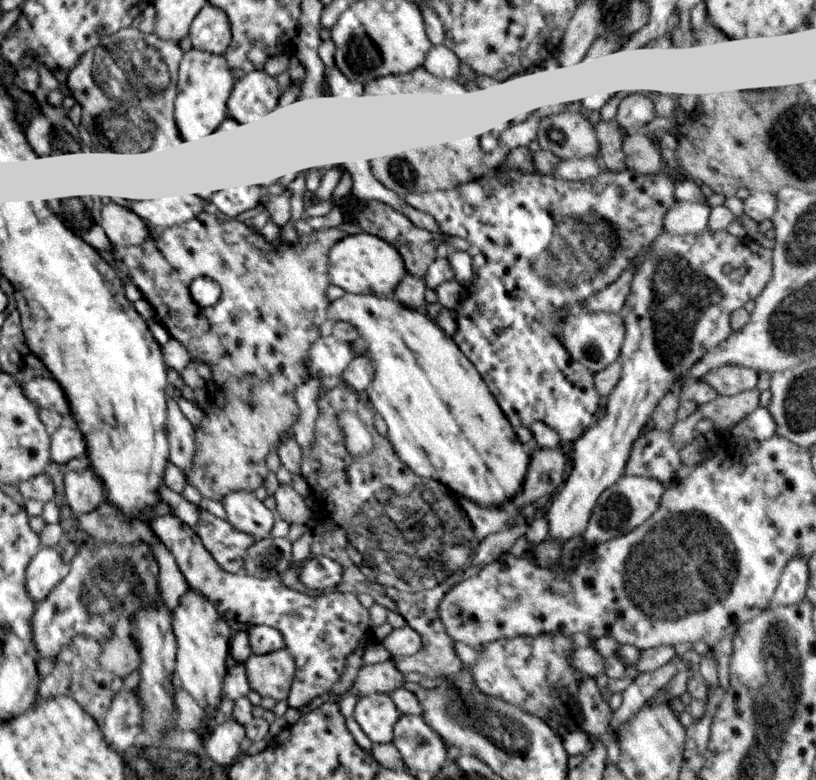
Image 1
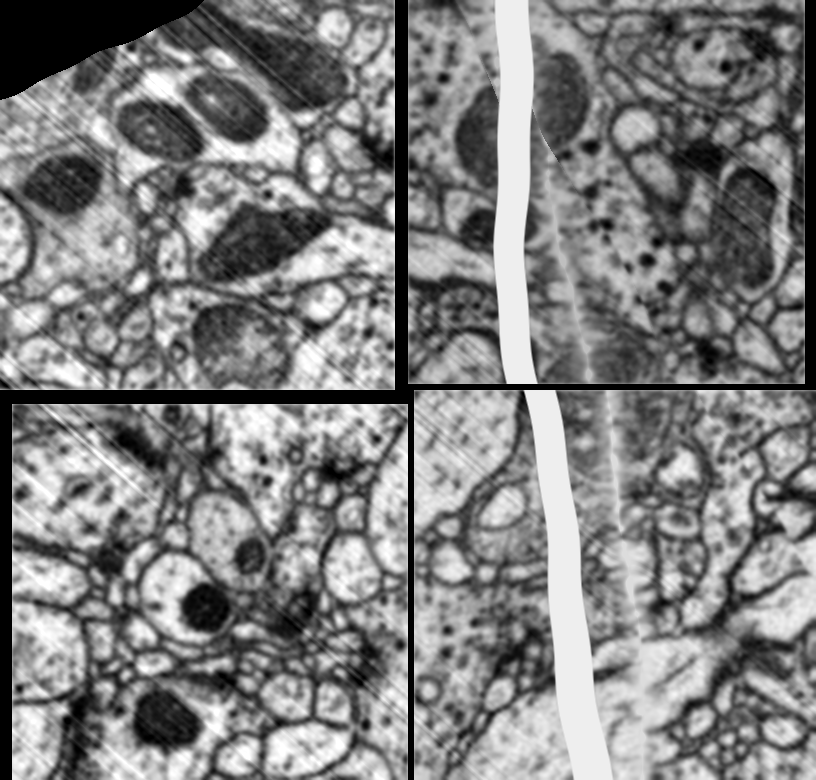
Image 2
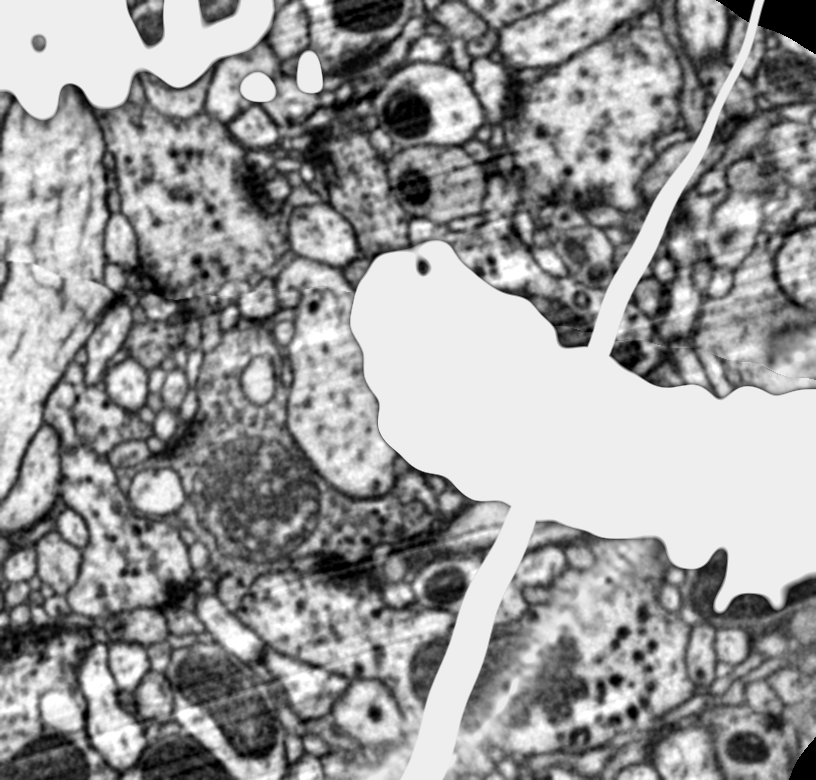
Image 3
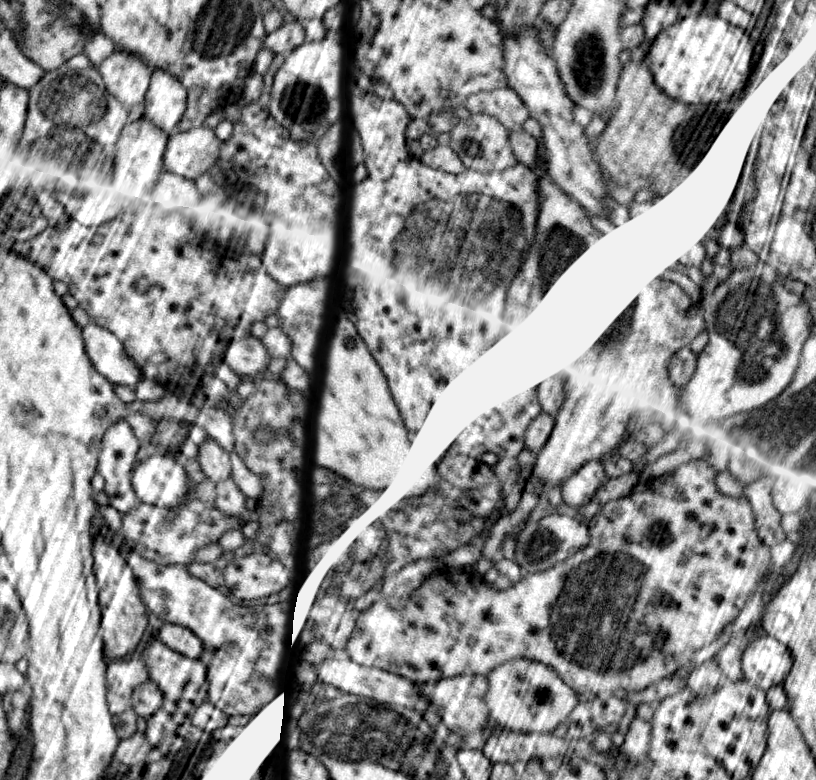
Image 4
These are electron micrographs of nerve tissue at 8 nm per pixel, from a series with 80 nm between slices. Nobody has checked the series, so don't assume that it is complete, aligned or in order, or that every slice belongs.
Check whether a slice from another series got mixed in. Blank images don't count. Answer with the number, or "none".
none

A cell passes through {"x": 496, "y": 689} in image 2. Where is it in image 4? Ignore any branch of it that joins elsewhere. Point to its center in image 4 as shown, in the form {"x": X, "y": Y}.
{"x": 105, "y": 351}

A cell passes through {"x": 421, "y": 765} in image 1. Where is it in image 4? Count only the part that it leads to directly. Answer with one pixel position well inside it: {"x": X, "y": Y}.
{"x": 305, "y": 774}

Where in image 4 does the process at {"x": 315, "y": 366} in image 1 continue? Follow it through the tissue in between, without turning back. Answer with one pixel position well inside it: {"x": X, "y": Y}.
{"x": 246, "y": 357}

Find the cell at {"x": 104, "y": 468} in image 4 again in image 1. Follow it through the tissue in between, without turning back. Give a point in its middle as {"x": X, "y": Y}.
{"x": 183, "y": 444}

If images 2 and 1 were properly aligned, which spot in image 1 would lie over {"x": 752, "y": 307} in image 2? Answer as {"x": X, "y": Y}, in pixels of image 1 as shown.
{"x": 402, "y": 690}

